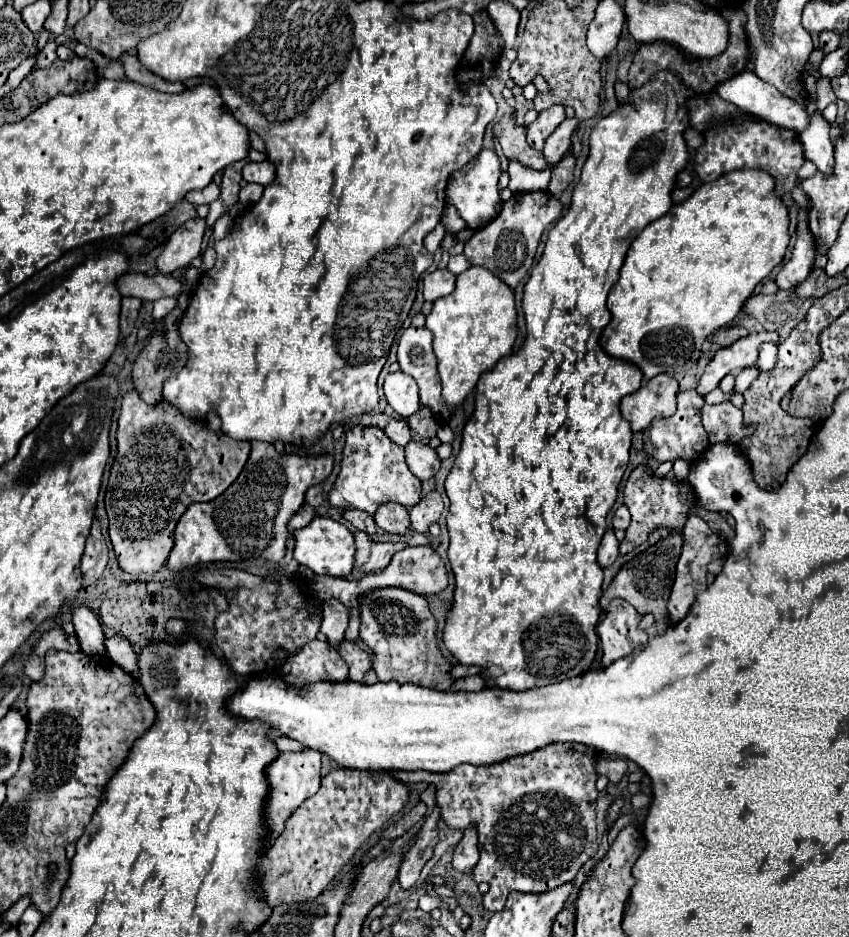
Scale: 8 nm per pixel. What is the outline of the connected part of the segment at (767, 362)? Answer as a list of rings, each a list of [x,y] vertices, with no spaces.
[[[762,344],[756,366],[762,370],[770,370],[770,368],[774,368],[776,358],[778,358],[778,344]]]

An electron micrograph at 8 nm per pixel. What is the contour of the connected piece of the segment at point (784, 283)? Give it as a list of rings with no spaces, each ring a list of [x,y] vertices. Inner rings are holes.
[[[806,208],[798,210],[798,228],[796,228],[796,246],[792,250],[792,258],[782,266],[782,270],[776,276],[776,284],[782,290],[790,290],[798,286],[810,272],[810,266],[814,266],[816,248],[812,248],[814,236],[808,228],[808,212]]]

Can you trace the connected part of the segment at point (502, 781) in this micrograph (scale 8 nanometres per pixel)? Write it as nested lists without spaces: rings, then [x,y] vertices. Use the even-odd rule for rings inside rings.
[[[556,742],[538,748],[530,754],[512,756],[488,766],[460,764],[450,772],[396,772],[394,776],[402,782],[426,782],[436,786],[436,798],[440,808],[440,818],[448,828],[466,830],[474,826],[478,832],[480,860],[472,868],[474,880],[486,882],[490,890],[484,894],[482,904],[490,912],[504,908],[506,896],[512,890],[518,892],[550,892],[566,882],[572,882],[576,872],[596,854],[596,750],[572,742]]]

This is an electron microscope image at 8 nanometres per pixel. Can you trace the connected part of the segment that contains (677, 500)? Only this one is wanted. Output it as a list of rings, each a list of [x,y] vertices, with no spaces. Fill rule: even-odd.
[[[638,466],[636,470],[632,470],[632,474],[624,486],[624,504],[628,506],[628,510],[632,514],[632,522],[626,530],[626,538],[620,542],[620,552],[626,554],[634,546],[642,544],[654,528],[660,528],[660,526],[680,528],[680,526],[684,526],[686,512],[696,502],[698,502],[696,492],[694,492],[694,488],[686,488],[686,482],[668,480],[668,478],[652,478],[646,474],[644,466]]]

